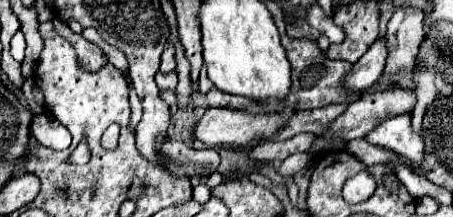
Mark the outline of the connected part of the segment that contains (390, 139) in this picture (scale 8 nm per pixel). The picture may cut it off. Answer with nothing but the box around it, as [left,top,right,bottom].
[366,114,426,178]

